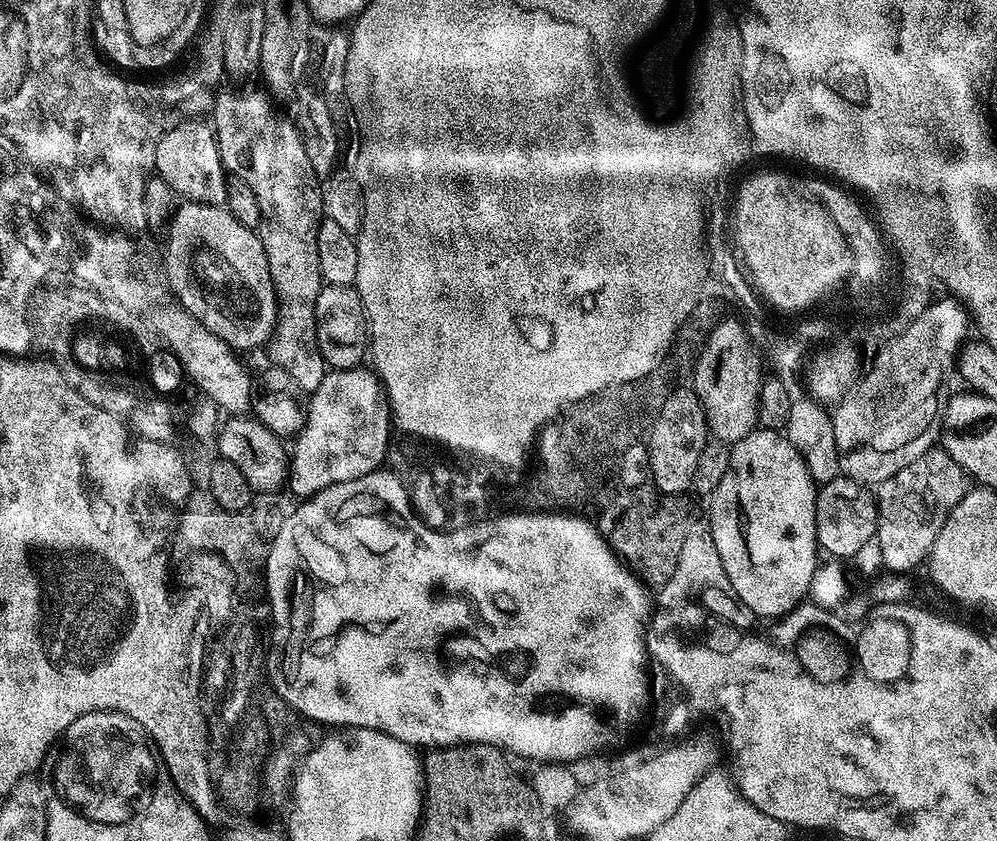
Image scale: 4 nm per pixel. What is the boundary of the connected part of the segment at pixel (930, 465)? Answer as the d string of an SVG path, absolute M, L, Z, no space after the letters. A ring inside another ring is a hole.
M933 446L914 462L905 466L892 478L886 479L875 489L876 509L878 510L878 522L876 523L876 538L874 548L880 551L880 560L885 564L887 571L892 574L908 574L911 568L922 565L929 559L932 553L932 544L938 538L946 518L960 502L965 493L966 473L943 447Z

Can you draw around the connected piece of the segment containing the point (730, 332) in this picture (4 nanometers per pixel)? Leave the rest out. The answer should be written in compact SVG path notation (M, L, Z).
M721 319L721 324L709 334L708 341L703 341L690 384L702 402L709 433L731 446L749 436L757 427L762 356L752 345L743 323L739 319L728 319Z

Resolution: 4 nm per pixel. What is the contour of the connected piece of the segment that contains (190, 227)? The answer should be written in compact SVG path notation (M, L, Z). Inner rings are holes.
M181 203L168 227L162 271L167 276L171 295L180 299L179 307L234 350L263 349L272 336L272 327L276 325L276 291L270 278L270 262L259 235L253 229L242 226L242 222L238 222L227 207L218 204Z

